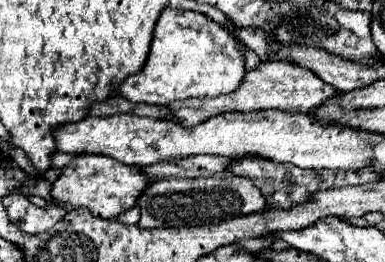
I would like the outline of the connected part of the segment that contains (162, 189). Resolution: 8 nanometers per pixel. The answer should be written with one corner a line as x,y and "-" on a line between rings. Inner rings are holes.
222,172
224,176
210,176
210,178
162,178
152,182
144,194
138,198
138,206
142,210
140,226
142,228
160,228
160,226
200,226
200,224
210,224
210,222
222,222
222,220
232,220
236,216
252,214
252,212
262,212
266,208
266,198
262,192
242,176
234,176
232,172

